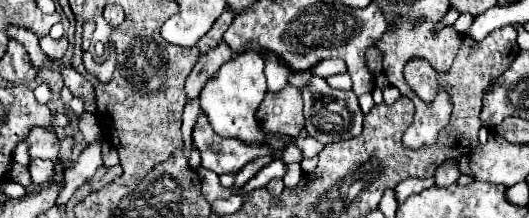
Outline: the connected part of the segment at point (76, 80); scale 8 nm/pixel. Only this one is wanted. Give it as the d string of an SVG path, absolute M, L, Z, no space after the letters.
M62 64L60 74L64 78L64 84L72 90L72 94L84 98L84 110L96 114L96 96L92 84L82 74L78 74L72 64Z

